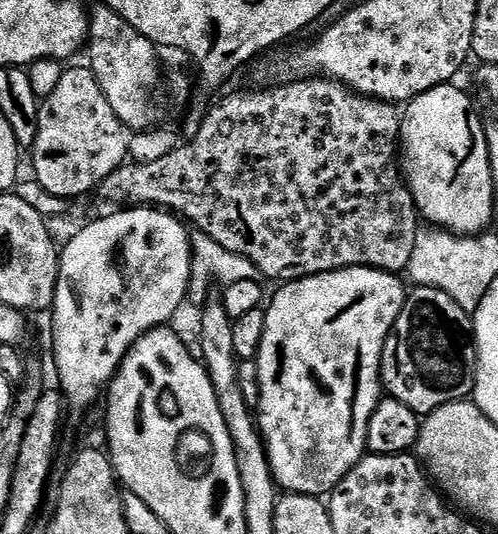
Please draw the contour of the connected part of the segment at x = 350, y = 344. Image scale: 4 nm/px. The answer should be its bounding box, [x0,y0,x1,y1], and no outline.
[255,265,407,498]

